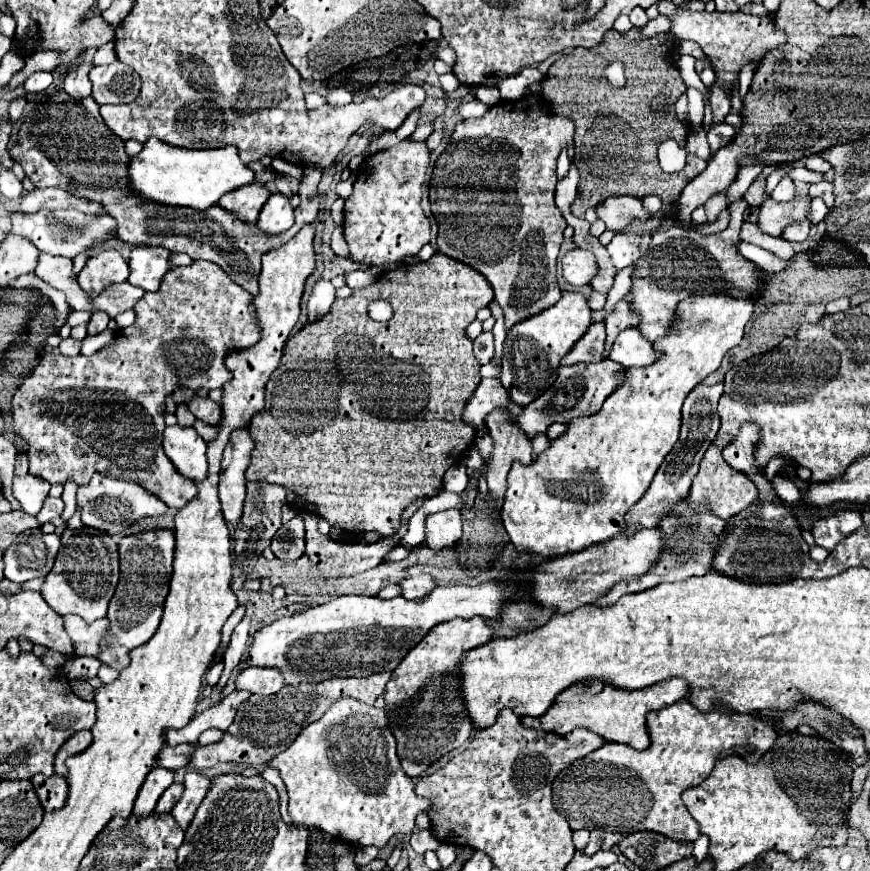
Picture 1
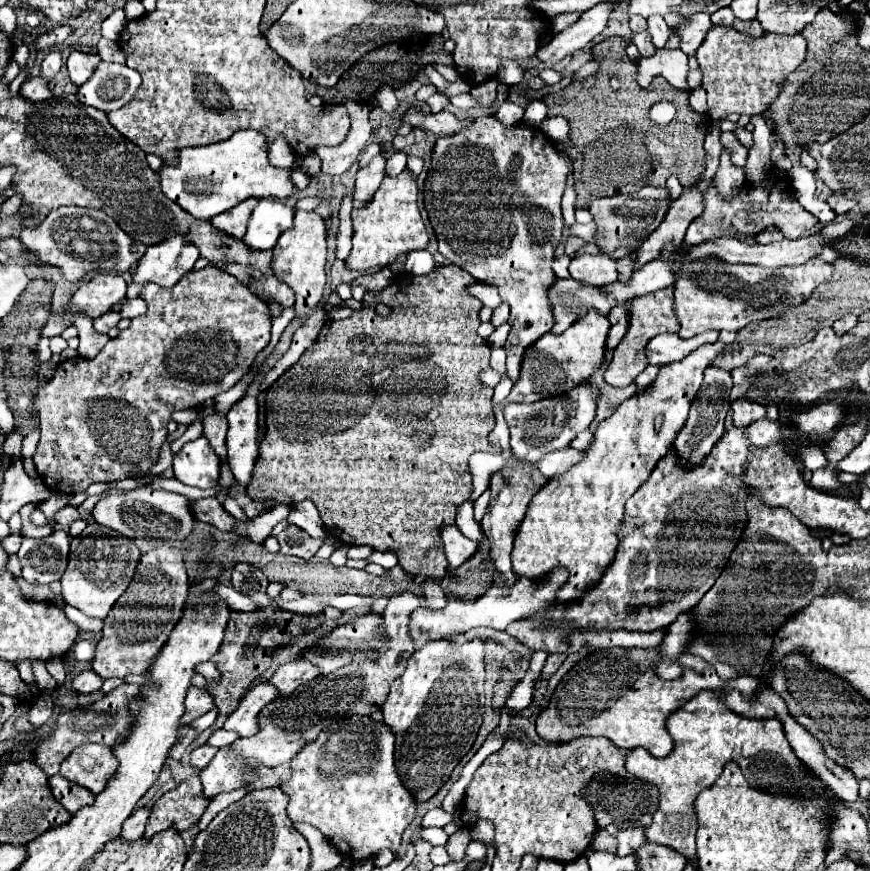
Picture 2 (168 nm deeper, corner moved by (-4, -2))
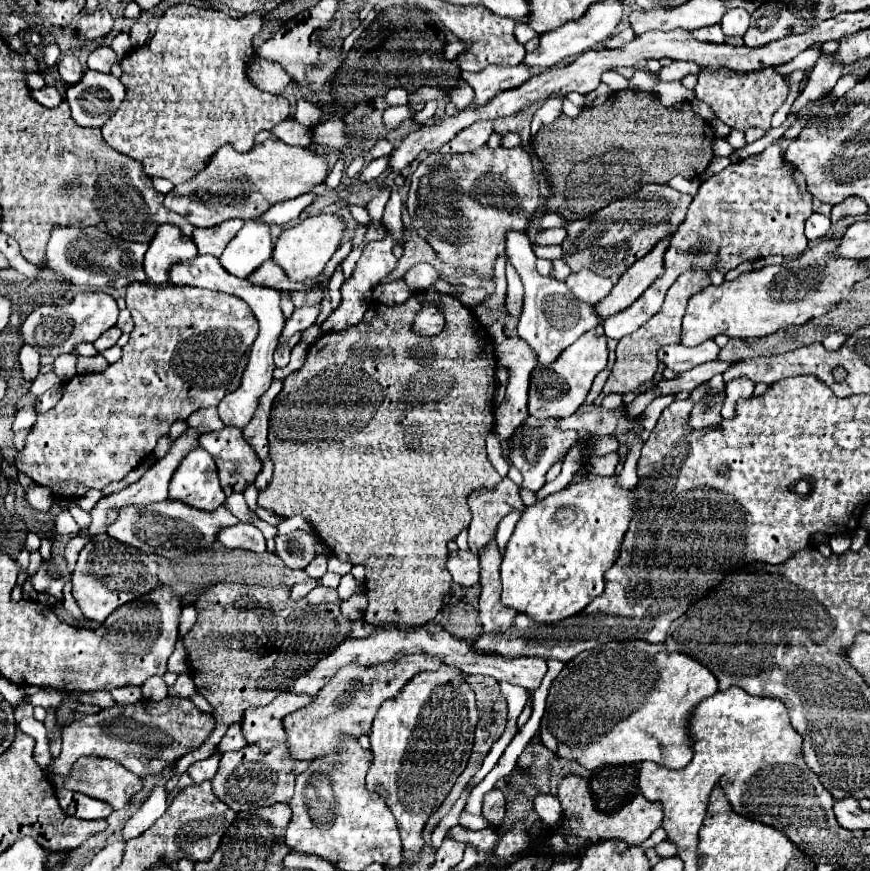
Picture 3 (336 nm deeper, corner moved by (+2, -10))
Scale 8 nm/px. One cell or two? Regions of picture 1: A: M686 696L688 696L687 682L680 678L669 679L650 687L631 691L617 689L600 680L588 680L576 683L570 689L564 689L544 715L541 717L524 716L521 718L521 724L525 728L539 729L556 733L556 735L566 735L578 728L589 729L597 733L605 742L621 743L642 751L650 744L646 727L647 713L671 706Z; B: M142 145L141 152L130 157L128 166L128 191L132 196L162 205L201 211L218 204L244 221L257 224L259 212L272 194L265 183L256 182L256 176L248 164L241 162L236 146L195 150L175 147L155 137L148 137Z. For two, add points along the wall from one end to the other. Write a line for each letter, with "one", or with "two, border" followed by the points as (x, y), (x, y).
A: one
B: two, border (255, 182), (253, 181), (227, 191), (218, 203)

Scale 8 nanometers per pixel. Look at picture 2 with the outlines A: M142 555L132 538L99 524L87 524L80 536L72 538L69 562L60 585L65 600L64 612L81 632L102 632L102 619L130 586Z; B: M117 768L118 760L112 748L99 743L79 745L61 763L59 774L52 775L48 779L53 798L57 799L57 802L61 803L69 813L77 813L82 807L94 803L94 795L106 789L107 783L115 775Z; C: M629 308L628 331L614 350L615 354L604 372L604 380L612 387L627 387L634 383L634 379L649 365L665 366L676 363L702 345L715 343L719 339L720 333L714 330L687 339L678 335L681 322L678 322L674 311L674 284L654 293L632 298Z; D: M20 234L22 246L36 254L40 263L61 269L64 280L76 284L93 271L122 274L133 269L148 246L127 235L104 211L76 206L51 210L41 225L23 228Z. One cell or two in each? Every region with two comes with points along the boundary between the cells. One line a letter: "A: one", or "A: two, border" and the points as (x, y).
A: two, border (65, 605), (74, 606), (86, 614), (101, 620)
B: two, border (59, 774), (72, 782), (88, 788), (94, 794)
C: two, border (677, 334), (674, 332), (661, 332), (653, 336), (645, 344), (644, 352), (649, 364)
D: one

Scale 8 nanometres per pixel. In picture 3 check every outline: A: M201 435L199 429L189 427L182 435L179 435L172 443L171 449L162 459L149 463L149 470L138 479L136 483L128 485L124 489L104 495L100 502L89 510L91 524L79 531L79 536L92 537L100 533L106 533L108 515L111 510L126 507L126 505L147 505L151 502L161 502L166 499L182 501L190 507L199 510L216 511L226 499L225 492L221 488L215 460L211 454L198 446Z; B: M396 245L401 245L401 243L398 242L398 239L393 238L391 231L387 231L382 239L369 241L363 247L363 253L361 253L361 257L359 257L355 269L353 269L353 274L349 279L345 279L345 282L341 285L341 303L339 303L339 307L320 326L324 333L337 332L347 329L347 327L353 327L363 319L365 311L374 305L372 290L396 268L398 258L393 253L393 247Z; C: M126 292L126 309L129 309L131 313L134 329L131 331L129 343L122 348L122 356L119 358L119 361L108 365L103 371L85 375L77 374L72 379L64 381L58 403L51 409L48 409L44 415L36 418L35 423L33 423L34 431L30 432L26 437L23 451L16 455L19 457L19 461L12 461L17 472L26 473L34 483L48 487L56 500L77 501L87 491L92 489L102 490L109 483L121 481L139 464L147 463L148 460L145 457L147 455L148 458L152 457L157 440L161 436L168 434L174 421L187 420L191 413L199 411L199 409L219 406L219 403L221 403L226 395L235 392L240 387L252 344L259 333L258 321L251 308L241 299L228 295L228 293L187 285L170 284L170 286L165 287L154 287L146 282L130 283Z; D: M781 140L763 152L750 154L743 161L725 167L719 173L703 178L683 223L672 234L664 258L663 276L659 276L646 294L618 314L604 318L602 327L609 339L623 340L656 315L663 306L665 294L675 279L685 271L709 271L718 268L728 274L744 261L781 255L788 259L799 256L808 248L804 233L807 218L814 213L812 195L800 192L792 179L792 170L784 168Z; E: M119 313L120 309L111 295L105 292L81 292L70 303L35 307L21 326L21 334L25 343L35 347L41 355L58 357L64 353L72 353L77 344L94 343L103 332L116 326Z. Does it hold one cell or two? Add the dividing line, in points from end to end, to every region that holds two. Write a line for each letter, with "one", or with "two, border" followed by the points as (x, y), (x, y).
A: two, border (197, 445), (177, 465), (172, 473), (168, 482), (169, 498)
B: one
C: one
D: one
E: one

